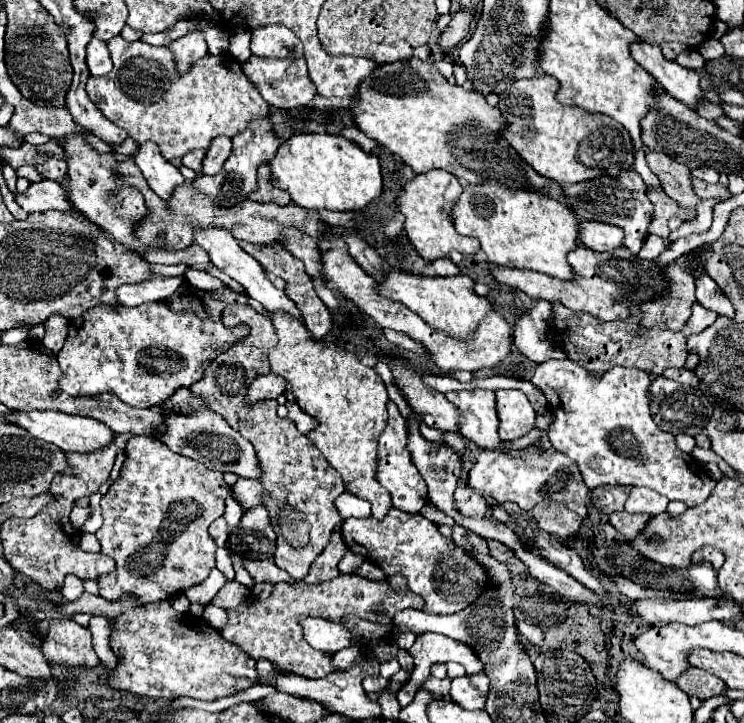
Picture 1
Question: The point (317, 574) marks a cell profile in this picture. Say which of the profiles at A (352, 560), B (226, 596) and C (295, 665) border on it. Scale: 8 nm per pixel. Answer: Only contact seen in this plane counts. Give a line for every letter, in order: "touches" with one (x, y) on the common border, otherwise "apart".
A: touches (339, 561)
B: apart
C: touches (322, 582)

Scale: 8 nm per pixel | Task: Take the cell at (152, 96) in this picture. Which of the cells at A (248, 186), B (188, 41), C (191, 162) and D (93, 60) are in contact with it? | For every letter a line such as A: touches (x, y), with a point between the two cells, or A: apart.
A: touches (249, 125)
B: touches (175, 68)
C: touches (189, 152)
D: touches (111, 62)

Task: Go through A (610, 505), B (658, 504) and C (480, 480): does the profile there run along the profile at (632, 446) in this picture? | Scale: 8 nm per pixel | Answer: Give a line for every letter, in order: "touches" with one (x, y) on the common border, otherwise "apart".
A: touches (613, 484)
B: touches (655, 490)
C: touches (575, 464)

